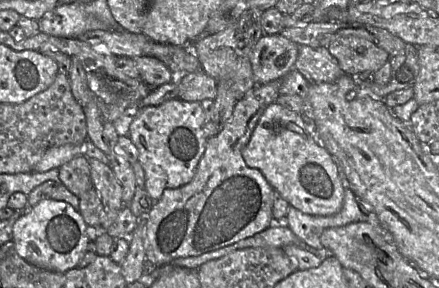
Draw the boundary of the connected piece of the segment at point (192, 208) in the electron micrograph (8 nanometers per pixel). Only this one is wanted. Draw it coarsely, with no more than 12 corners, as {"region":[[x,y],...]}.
{"region":[[280,80],[207,139],[193,179],[146,221],[149,264],[270,227],[273,188],[242,156]]}

